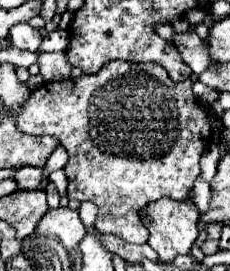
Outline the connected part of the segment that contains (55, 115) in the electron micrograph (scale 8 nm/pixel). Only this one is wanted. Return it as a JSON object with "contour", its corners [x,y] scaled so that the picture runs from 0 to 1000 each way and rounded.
{"contour":[[[483,225],[413,277],[170,314],[91,395],[74,469],[126,498],[248,506],[300,565],[300,601],[283,609],[300,734],[404,742],[430,764],[413,823],[430,860],[483,860],[604,904],[639,897],[639,845],[613,830],[604,779],[700,727],[778,742],[813,727],[865,653],[865,587],[926,491],[900,402],[839,351],[830,292],[761,306],[700,240],[570,225]]]}

